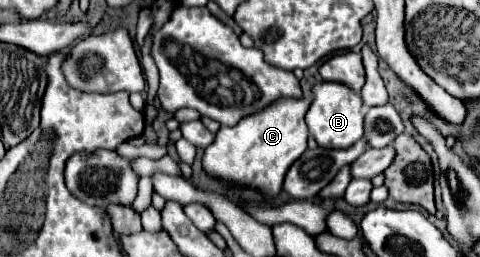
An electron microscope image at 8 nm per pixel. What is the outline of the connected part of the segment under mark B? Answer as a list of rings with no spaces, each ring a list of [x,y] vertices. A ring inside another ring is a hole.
[[[321,82],[313,86],[313,104],[307,110],[307,128],[315,142],[325,148],[349,148],[363,136],[363,102],[359,94],[339,82]]]

